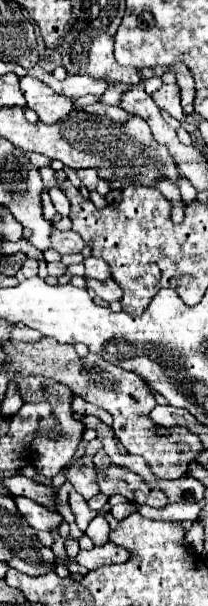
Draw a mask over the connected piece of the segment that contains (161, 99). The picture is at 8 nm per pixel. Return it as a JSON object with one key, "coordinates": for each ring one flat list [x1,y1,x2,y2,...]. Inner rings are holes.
{"coordinates":[[163,84,155,94,153,94,153,100,155,104,169,112,173,118,177,120,183,120,185,114,183,114,183,108,181,108,181,102,179,102,179,86,177,84]]}

